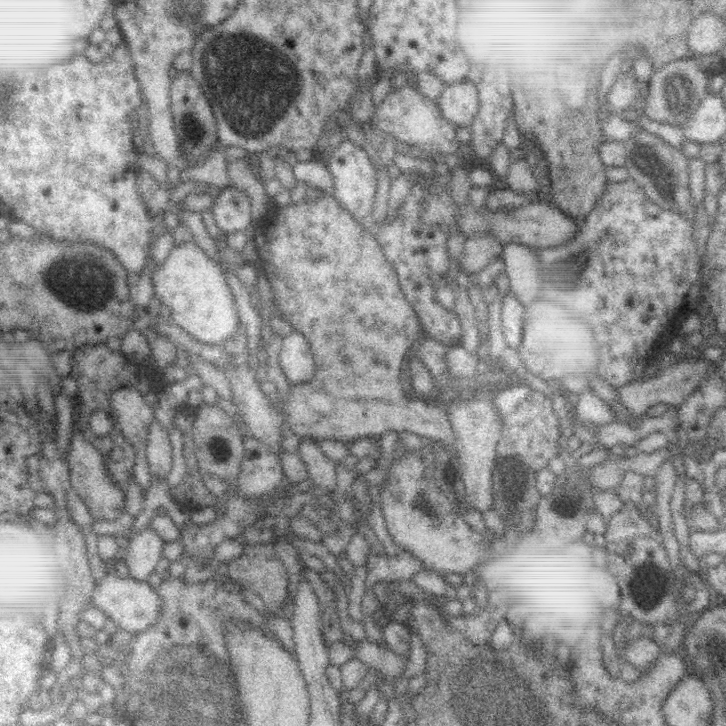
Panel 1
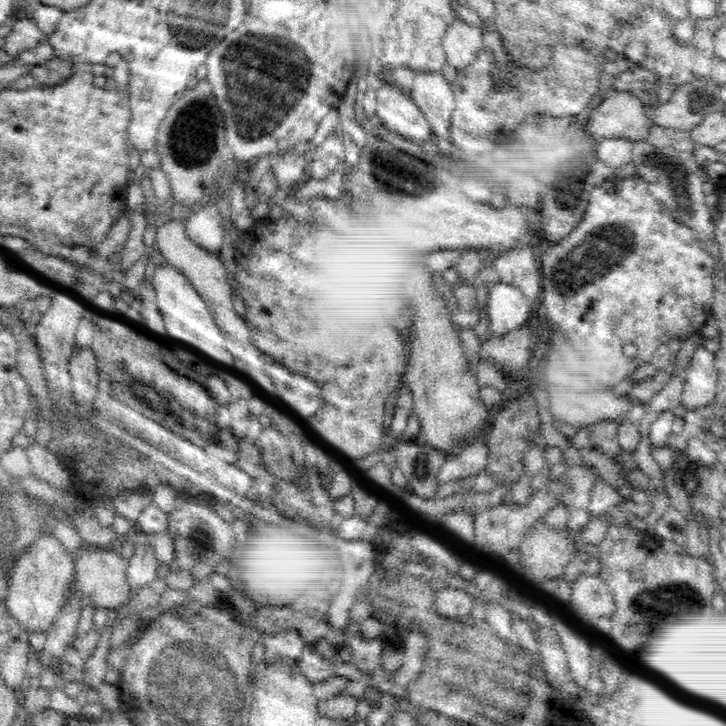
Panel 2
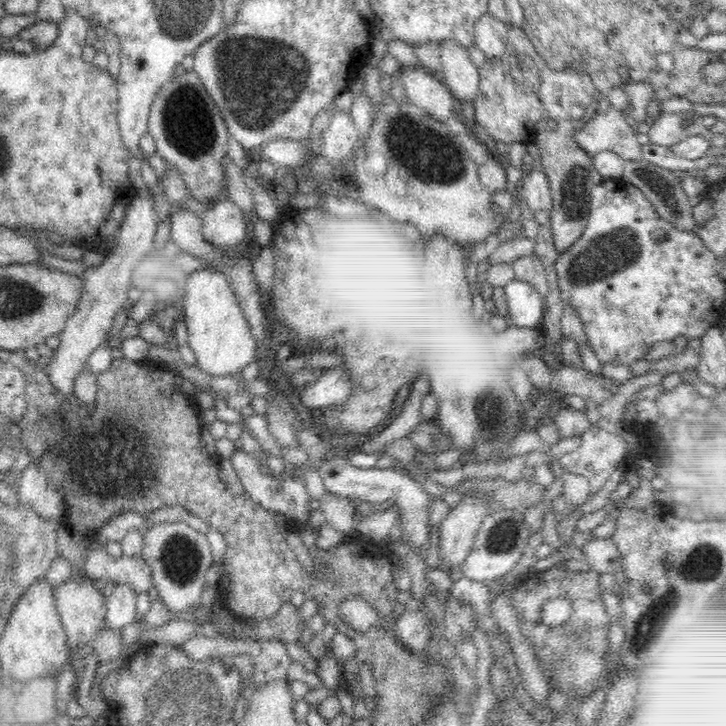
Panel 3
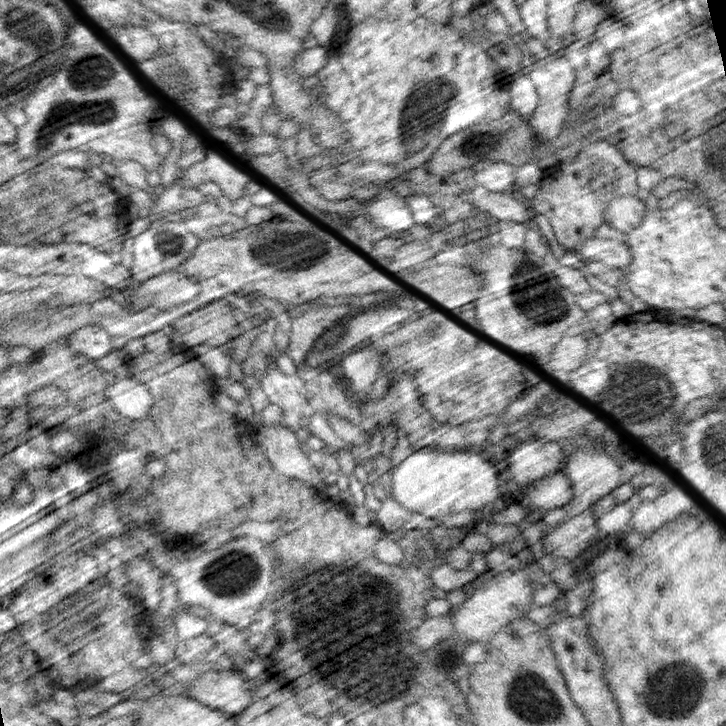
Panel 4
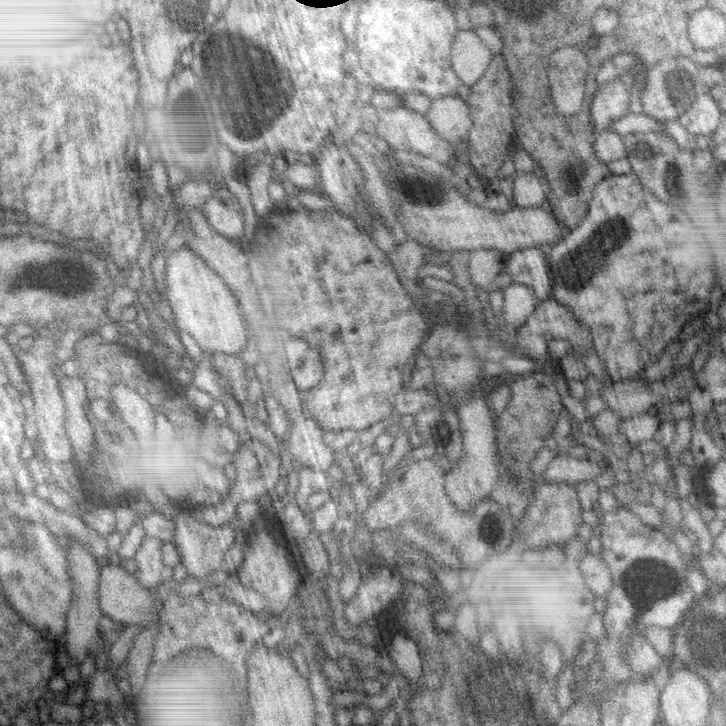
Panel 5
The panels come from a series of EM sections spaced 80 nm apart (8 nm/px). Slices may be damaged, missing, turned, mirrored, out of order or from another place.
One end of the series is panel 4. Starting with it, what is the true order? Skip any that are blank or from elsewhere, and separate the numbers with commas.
4, 3, 2, 5, 1

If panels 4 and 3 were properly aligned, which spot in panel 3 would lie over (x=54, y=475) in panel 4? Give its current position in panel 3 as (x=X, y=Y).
(x=305, y=694)

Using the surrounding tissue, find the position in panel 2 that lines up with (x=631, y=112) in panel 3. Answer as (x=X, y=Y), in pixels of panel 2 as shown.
(x=644, y=92)

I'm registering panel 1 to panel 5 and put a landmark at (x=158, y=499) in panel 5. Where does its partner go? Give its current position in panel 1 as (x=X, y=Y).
(x=155, y=503)

